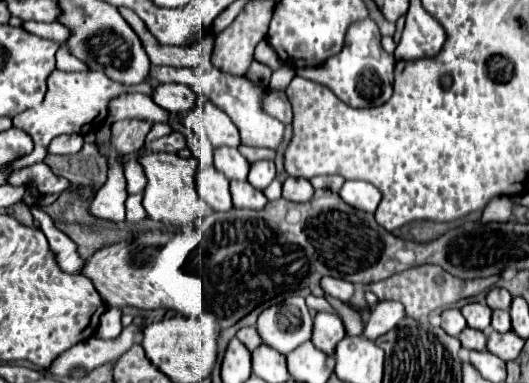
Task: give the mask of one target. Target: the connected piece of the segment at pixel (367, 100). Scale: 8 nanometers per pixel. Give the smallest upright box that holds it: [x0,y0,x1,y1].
[296,18,394,108]

